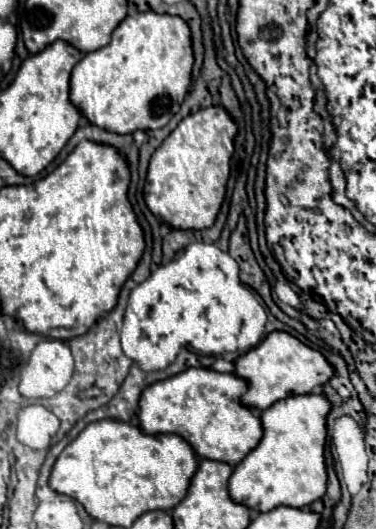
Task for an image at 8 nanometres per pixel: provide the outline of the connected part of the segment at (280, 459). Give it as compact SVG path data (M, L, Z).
M323 394L287 396L261 412L263 438L235 468L227 490L233 502L247 506L251 512L269 512L277 506L305 508L325 494L325 416L331 410Z

